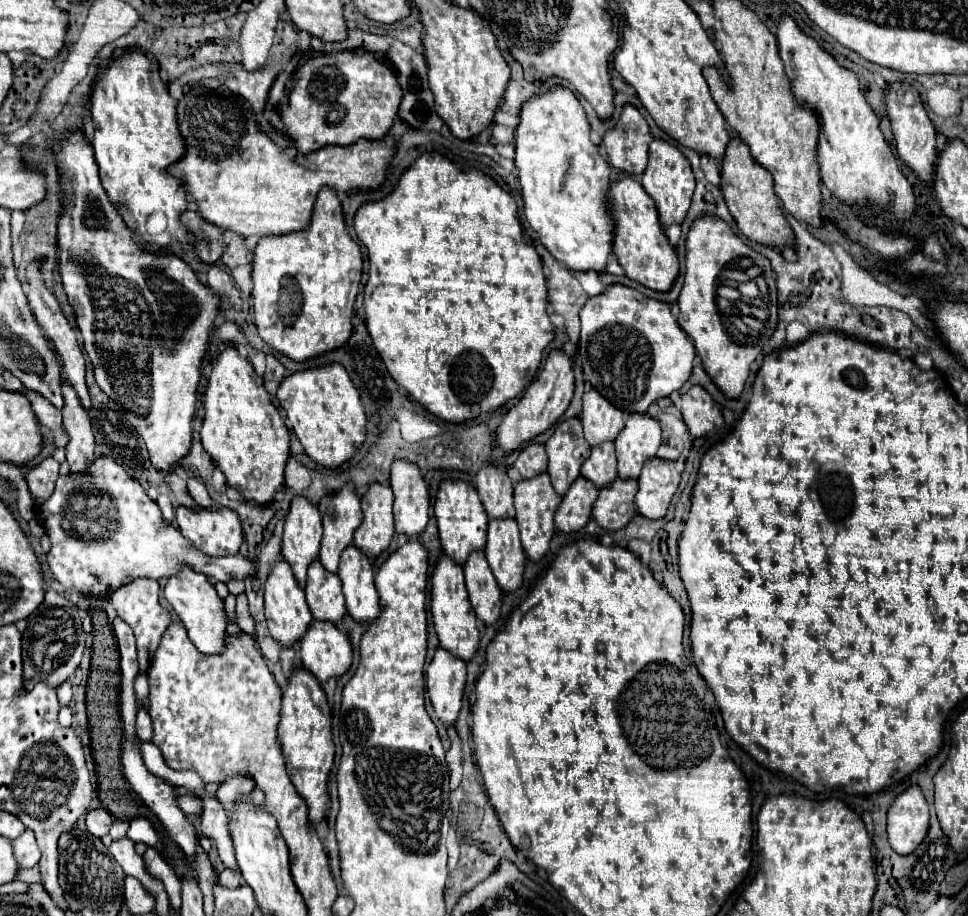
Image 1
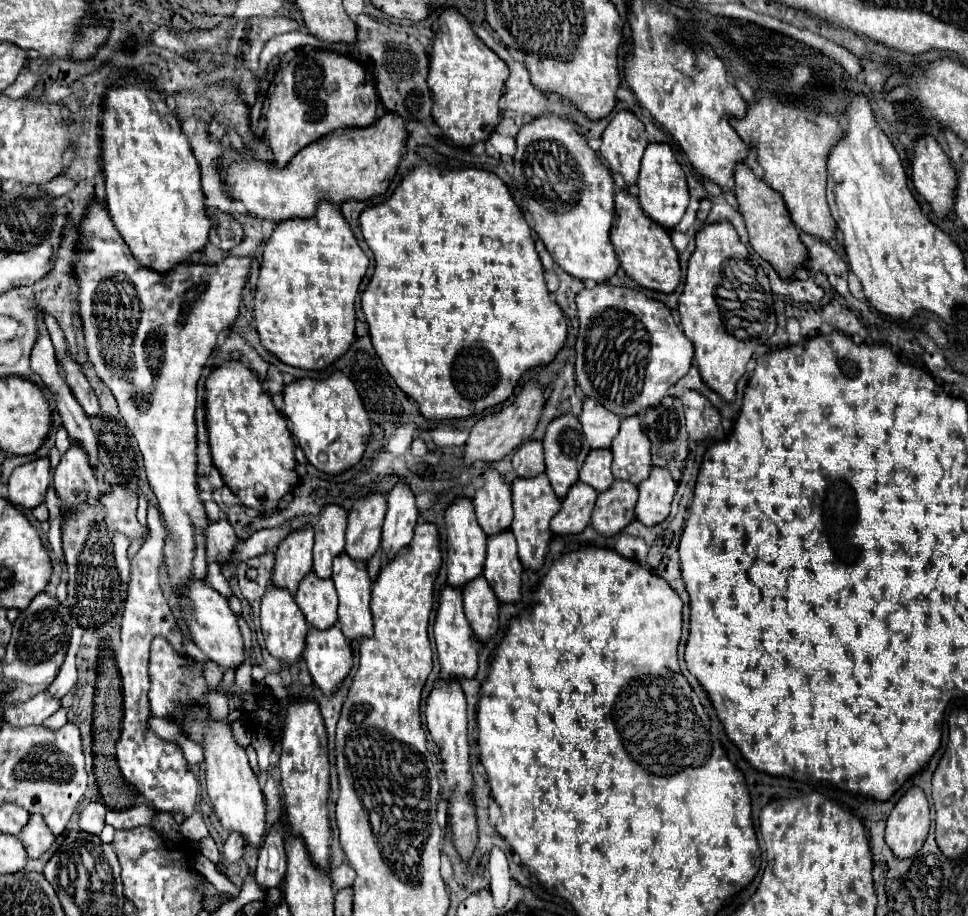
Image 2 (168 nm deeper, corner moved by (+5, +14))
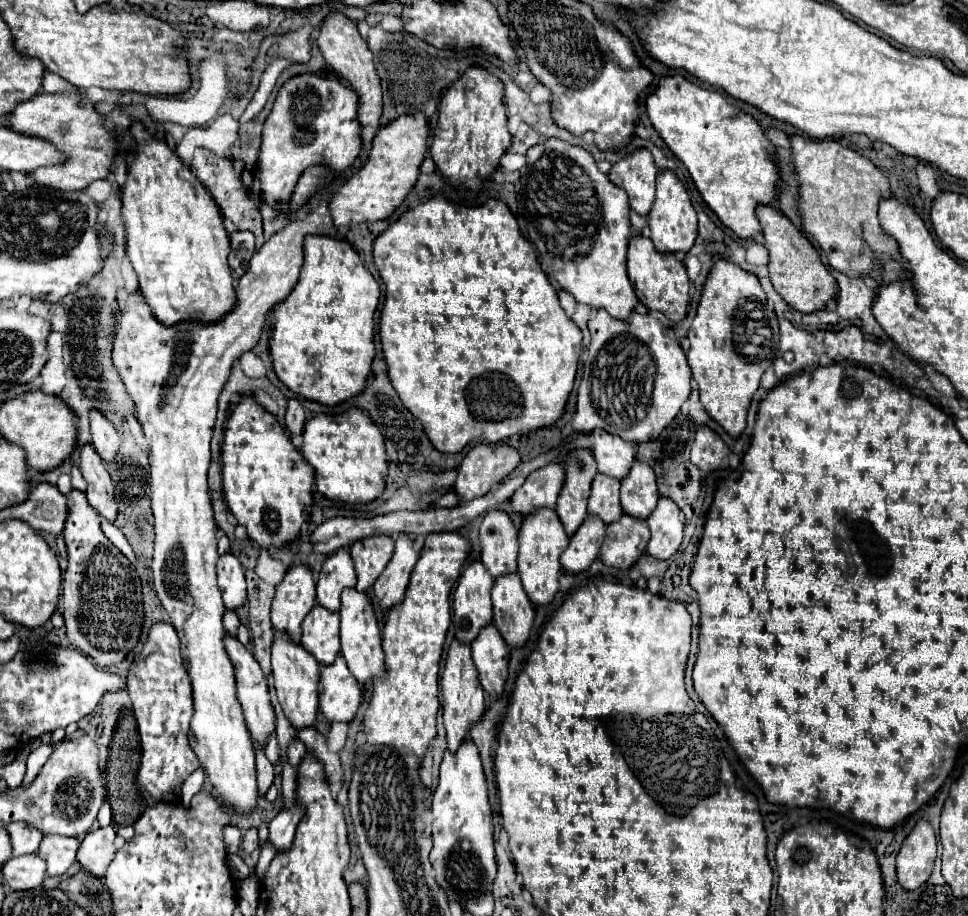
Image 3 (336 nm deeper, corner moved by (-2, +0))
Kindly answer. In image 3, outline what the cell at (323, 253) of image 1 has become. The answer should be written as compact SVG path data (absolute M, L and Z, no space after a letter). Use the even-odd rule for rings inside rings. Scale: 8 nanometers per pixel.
M308 236L304 240L304 266L298 284L288 298L274 308L274 328L270 338L270 352L274 358L274 372L282 384L304 400L324 406L336 406L364 390L364 382L372 370L376 356L374 342L374 314L380 302L380 288L374 276L364 268L360 256L342 238Z

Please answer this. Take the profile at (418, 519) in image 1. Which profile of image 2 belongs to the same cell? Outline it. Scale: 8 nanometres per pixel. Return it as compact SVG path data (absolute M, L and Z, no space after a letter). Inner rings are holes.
M399 480L387 494L387 516L383 520L381 546L387 558L411 542L417 518L419 510L415 506L415 494L407 480Z

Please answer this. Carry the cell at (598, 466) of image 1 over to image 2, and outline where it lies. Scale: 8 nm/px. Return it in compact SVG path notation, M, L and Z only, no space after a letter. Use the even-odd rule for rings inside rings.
M599 448L591 450L585 458L585 464L579 472L579 480L593 486L597 492L603 492L611 486L613 474L611 474L611 450Z

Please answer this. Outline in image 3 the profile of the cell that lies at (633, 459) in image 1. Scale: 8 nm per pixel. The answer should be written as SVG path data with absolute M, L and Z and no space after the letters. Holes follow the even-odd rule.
M644 462L632 464L630 474L622 480L620 502L624 514L632 514L634 518L646 520L648 514L652 514L658 502L658 490L656 476L650 466L646 466Z

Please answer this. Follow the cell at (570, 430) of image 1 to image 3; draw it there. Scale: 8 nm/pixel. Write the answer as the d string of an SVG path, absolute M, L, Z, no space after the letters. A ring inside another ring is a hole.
M574 450L566 456L564 468L566 482L558 496L556 514L562 520L566 534L572 536L588 516L586 502L590 496L590 484L596 476L596 462L590 450Z

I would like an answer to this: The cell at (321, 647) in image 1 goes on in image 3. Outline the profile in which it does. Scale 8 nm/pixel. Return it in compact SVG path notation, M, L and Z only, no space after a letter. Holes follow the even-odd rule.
M338 656L332 666L320 668L318 692L320 692L320 710L328 722L350 722L356 716L358 706L362 702L362 688L358 686L356 678L348 672L348 666L342 656Z

